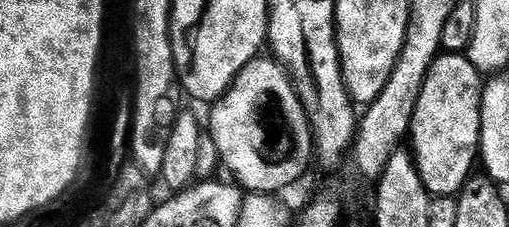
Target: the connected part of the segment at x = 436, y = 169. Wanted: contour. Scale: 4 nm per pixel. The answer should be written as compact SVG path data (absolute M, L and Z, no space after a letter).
M445 53L436 58L424 79L424 87L421 89L420 100L417 101L416 113L412 117L409 143L413 148L420 179L431 197L458 196L473 174L471 166L480 158L479 132L481 131L481 105L485 83L484 80L479 79L482 79L481 73L471 64L466 54L445 55Z

